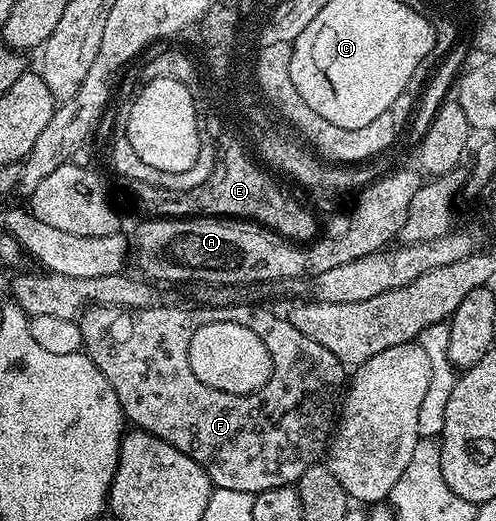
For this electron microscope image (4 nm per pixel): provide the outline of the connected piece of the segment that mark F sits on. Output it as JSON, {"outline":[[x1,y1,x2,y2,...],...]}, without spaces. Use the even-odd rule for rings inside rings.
{"outline":[[166,304,150,306,144,310,128,310,121,306,91,306,85,313,79,315,77,321,83,337,83,350,93,360,93,364,97,364,97,368,101,368,101,372,105,376,105,380,109,380,113,392,117,392,117,400,123,409,124,419,132,427,149,432,153,436,173,444,173,448,185,452,185,456,189,456,194,462,201,464,201,468,209,476,214,489,233,488,233,492,249,492,256,495,265,492,269,488,281,488,282,486,298,483,299,478,305,472,305,468,316,465,324,457,329,439,333,433,333,423,337,418,337,403,340,401,341,391,345,386,345,374,343,378,345,366,342,362,339,362,337,356,329,352,329,349,323,348,321,344,317,344,316,341,303,336,286,317,277,318,273,313,262,310,259,306,255,306,250,310,249,307,243,305,228,304,218,308,195,308,199,310,186,310,183,306,166,306],[225,318,239,320,241,324,245,324,245,328,253,328,257,334,261,334,263,336,263,348,269,356,269,374,267,374,265,382,257,388,247,390,247,392,221,392,221,390,209,388,203,382,199,382,195,372,193,372,193,364,191,364,191,328,199,328,203,322,225,320]]}

